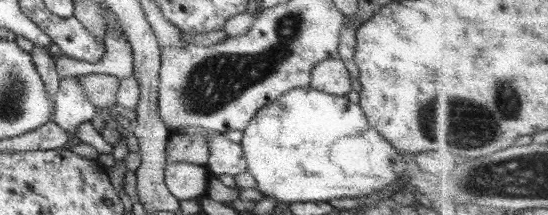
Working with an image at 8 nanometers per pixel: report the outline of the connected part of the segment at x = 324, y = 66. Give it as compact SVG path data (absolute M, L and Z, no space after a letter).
M327 59L311 69L310 87L329 95L346 96L351 91L351 76L344 61Z

